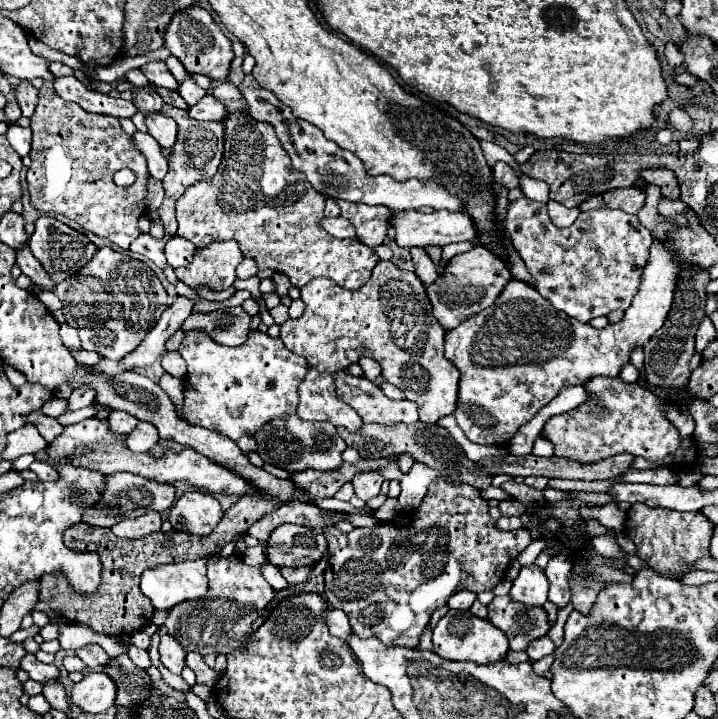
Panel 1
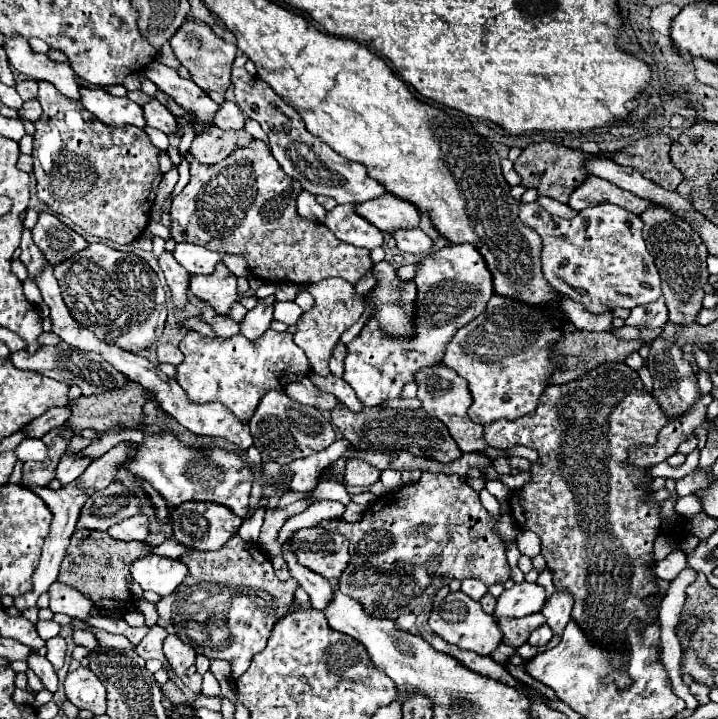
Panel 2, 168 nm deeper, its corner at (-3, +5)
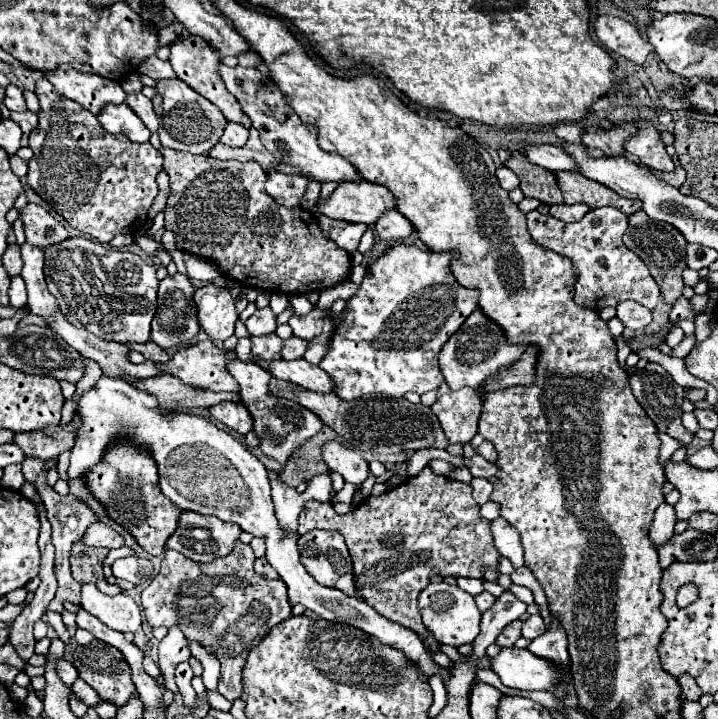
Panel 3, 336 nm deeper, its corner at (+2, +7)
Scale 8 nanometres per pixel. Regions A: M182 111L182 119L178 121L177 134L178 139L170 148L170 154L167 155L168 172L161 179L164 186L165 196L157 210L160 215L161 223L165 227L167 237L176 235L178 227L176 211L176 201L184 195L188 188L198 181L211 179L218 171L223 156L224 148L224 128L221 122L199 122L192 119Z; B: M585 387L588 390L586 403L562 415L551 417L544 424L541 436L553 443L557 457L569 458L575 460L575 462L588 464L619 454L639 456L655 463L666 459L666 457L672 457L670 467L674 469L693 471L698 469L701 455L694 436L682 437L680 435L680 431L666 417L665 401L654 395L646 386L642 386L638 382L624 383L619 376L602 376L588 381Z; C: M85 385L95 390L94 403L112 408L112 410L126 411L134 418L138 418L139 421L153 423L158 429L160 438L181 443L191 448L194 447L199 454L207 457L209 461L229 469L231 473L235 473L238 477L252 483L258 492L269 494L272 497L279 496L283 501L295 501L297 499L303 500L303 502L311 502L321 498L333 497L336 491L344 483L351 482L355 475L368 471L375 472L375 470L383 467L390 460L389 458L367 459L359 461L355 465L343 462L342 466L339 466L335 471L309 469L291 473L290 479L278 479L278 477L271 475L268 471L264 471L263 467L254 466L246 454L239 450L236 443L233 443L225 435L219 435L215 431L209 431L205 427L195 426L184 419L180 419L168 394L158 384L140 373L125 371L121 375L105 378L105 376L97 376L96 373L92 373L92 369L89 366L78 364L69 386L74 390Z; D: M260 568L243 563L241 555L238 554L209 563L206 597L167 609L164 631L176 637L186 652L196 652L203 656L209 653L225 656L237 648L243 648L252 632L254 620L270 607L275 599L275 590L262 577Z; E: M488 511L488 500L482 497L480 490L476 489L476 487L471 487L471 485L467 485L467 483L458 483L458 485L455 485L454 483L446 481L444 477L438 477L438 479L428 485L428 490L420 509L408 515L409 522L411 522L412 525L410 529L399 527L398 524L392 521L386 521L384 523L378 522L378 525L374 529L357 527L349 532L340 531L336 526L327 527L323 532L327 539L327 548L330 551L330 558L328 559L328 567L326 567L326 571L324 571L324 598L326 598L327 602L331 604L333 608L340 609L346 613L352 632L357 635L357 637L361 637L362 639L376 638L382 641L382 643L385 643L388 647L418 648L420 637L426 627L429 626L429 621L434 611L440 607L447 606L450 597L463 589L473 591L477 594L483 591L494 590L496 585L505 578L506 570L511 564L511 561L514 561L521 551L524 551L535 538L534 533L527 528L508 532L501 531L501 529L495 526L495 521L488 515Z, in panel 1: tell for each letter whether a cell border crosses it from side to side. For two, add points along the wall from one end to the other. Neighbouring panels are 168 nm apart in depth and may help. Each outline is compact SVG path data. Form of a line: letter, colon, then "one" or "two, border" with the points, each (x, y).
A: one
B: one
C: two, border (291, 478), (296, 485), (306, 492), (303, 499)
D: one
E: one

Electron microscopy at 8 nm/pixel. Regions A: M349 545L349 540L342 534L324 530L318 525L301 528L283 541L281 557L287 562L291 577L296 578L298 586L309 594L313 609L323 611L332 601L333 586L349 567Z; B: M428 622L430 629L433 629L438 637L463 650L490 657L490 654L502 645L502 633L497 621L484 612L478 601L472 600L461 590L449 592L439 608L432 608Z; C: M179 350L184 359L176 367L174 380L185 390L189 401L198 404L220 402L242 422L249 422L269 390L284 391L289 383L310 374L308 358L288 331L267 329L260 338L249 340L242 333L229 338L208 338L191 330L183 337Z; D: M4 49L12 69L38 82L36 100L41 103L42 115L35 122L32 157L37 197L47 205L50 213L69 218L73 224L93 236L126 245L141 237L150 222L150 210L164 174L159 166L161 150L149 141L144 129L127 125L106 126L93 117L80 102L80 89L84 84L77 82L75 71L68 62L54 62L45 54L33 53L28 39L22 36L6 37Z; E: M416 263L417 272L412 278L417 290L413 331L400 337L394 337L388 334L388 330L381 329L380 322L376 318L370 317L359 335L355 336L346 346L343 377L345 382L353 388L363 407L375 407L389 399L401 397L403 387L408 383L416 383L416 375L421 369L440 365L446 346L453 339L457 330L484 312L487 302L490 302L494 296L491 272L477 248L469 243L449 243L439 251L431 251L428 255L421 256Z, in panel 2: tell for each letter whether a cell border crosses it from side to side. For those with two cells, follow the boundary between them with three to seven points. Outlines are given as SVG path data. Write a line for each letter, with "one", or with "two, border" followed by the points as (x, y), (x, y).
A: two, border (292, 537), (290, 549), (296, 559), (302, 565), (322, 575), (333, 585)
B: one
C: one
D: two, border (38, 83), (41, 80), (48, 81), (62, 95), (79, 101)
E: one

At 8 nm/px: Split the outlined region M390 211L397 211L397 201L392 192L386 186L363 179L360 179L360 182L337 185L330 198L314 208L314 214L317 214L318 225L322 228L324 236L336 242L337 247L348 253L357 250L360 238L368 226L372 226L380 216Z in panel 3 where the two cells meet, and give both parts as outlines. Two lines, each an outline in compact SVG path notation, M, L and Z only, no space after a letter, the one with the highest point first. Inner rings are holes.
M363 179L337 185L330 198L314 208L314 214L367 226L372 226L380 216L390 211L397 211L392 192L386 186Z
M325 214L317 215L317 220L324 236L336 242L337 247L344 249L348 253L357 250L360 238L368 228L367 225L362 223L333 220L333 218L325 216Z

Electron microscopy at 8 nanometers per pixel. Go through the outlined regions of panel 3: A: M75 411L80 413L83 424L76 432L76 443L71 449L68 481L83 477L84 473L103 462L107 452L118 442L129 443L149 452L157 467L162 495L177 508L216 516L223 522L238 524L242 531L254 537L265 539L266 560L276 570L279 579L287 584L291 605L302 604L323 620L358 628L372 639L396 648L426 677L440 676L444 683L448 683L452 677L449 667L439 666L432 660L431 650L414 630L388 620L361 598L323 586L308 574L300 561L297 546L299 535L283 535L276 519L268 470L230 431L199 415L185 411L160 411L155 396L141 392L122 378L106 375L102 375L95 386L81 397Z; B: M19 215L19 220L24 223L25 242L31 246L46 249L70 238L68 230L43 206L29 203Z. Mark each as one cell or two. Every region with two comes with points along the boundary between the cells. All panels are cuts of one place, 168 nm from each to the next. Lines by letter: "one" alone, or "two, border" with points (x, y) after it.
A: one
B: one

